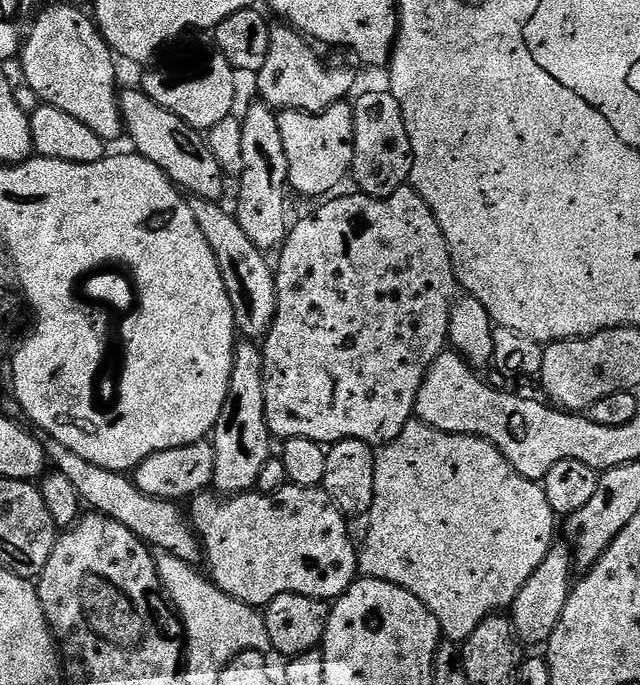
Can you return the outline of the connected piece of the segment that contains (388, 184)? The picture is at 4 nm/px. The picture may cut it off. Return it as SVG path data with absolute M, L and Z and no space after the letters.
M383 91L364 92L360 97L357 95L352 104L354 162L350 180L365 196L389 196L405 187L412 178L410 134L406 134L402 106L398 106L398 98L394 98L391 91Z

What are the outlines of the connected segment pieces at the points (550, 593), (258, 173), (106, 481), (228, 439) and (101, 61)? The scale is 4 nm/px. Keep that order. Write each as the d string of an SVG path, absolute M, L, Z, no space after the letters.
M560 544L553 545L551 551L543 559L542 564L527 579L526 585L516 595L515 601L510 605L510 619L517 634L517 639L525 645L545 645L550 634L554 632L572 589L574 578L572 568L574 569L571 549L564 544L561 544L561 546Z
M255 102L242 115L242 123L240 126L240 133L242 134L242 170L238 173L238 181L240 180L240 193L236 196L236 208L234 207L234 215L238 226L242 226L242 230L246 230L246 238L250 238L250 242L254 242L254 246L258 246L262 250L279 249L283 245L284 237L290 227L290 219L288 220L288 204L284 201L284 188L286 192L286 185L288 184L288 167L286 166L286 154L282 150L282 134L278 134L278 122L276 121L277 113L269 108L263 102Z
M37 431L36 441L44 447L44 455L50 461L55 471L66 474L70 478L74 490L78 490L81 501L91 511L101 512L104 516L114 518L114 522L122 522L145 544L161 552L174 554L174 558L182 558L182 562L196 566L202 560L202 545L200 538L192 527L189 517L180 513L181 505L170 500L150 498L138 490L135 479L129 478L123 472L106 470L102 466L94 466L94 462L86 462L86 458L74 454L62 442L55 440L50 434Z
M237 343L236 351L232 354L230 390L210 441L213 448L211 487L225 497L253 491L258 482L258 473L273 455L273 441L264 413L264 353L255 343Z
M72 4L41 7L18 53L24 84L34 90L41 104L49 104L70 114L70 118L78 118L78 122L94 130L94 134L106 142L125 135L115 62L114 53L96 27L95 19Z

